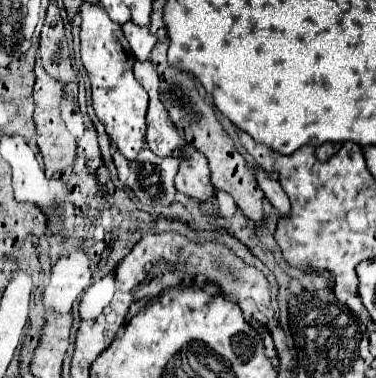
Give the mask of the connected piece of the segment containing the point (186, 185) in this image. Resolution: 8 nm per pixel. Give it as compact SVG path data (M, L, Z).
M184 145L184 151L176 151L174 157L178 155L188 155L188 159L180 159L176 189L186 197L194 197L198 201L210 199L214 195L214 187L210 183L210 169L204 153L196 151L192 145Z

